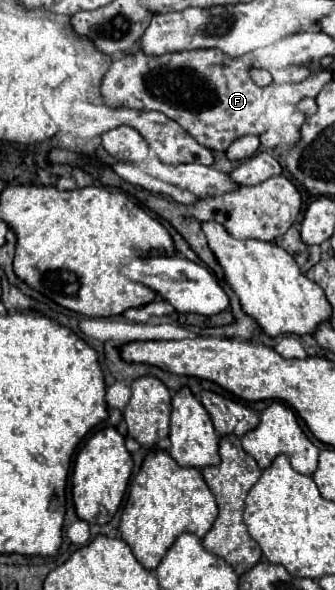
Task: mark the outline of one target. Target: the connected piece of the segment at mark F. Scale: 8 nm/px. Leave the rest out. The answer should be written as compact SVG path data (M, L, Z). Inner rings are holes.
M139 49L135 53L113 59L111 69L103 77L101 95L105 95L105 103L109 107L123 105L137 111L159 111L177 121L199 145L223 153L239 137L265 133L265 125L261 121L261 115L265 111L265 89L259 89L247 73L253 61L255 57L251 53L233 59L219 49L193 49L165 55L147 55Z

